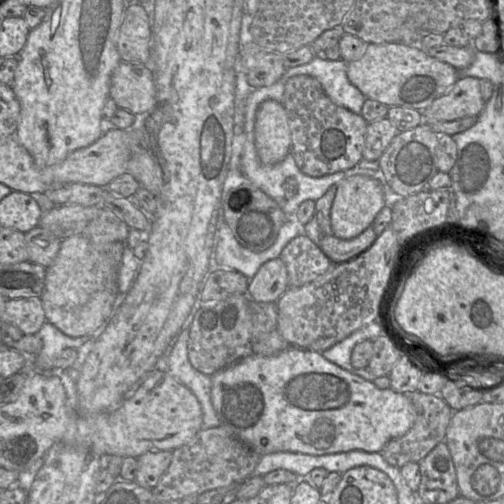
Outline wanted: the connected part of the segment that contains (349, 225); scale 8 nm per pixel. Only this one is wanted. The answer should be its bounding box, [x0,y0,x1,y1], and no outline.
[330,175,395,240]

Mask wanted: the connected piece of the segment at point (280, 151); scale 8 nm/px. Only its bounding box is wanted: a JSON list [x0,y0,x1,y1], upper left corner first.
[254,101,291,165]

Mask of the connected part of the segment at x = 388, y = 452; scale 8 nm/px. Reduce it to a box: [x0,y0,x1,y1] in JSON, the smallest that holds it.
[380,391,454,468]

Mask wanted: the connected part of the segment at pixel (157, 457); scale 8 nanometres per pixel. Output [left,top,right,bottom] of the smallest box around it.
[135,451,172,489]

